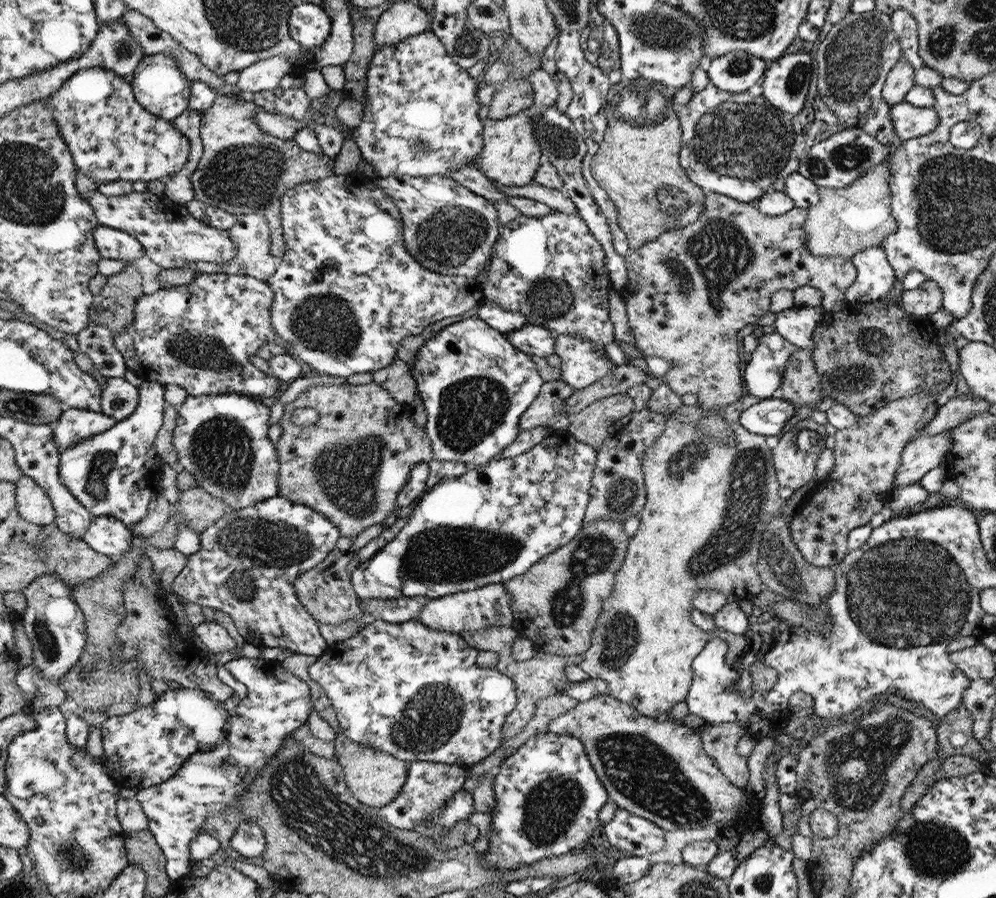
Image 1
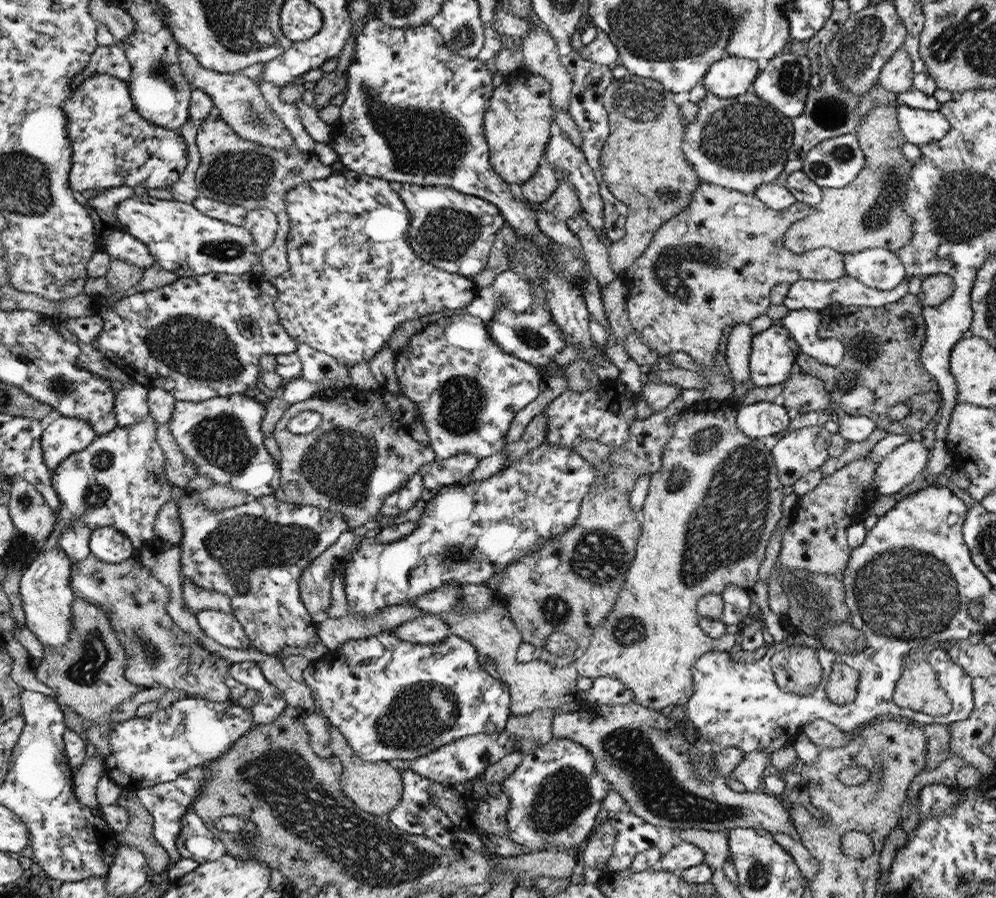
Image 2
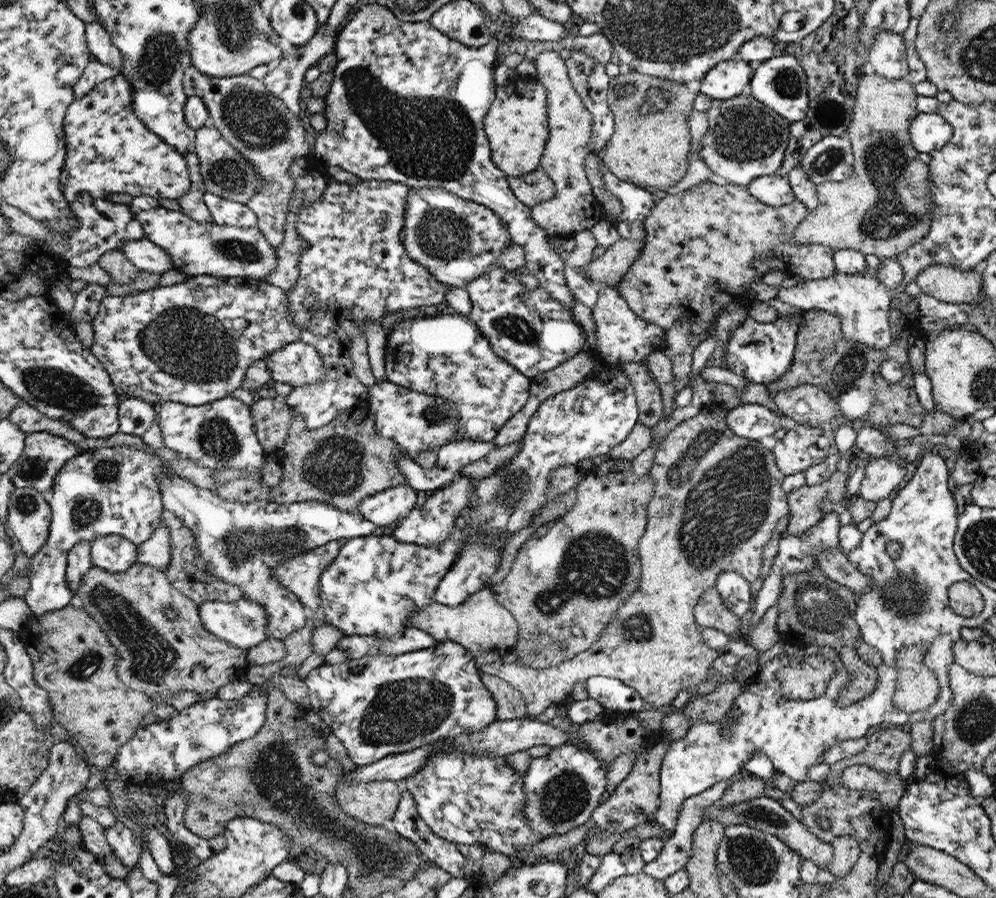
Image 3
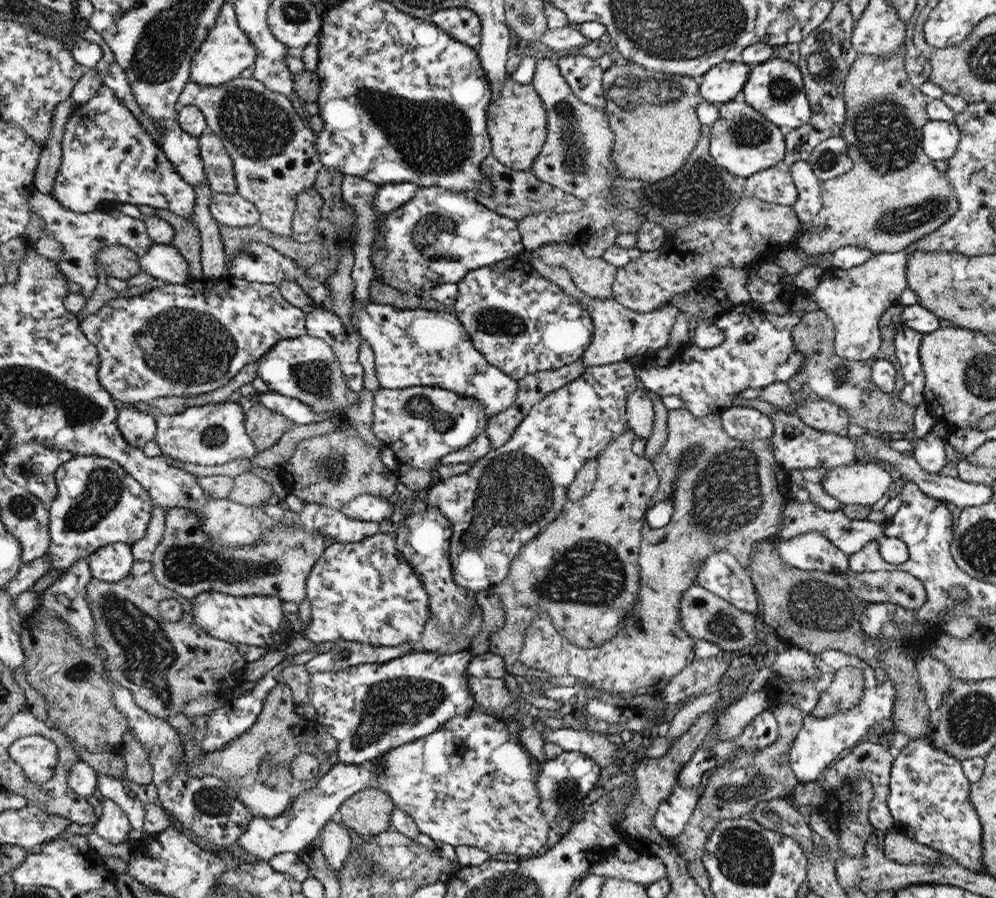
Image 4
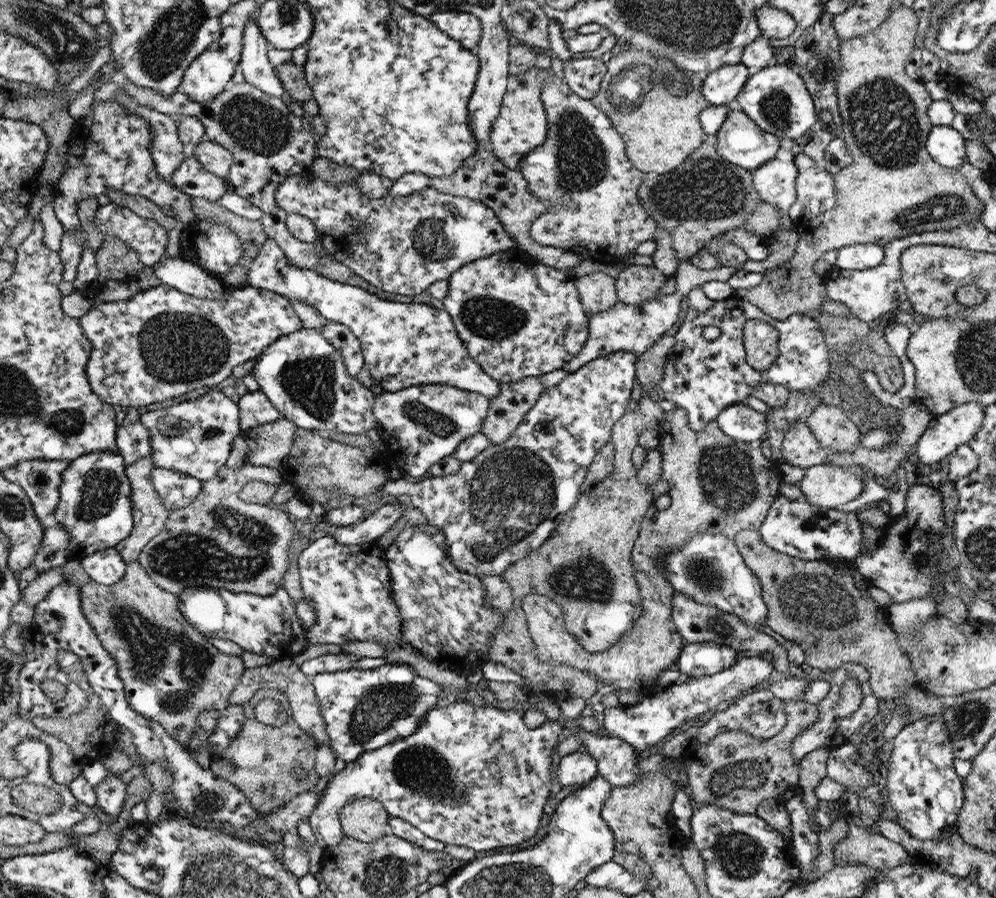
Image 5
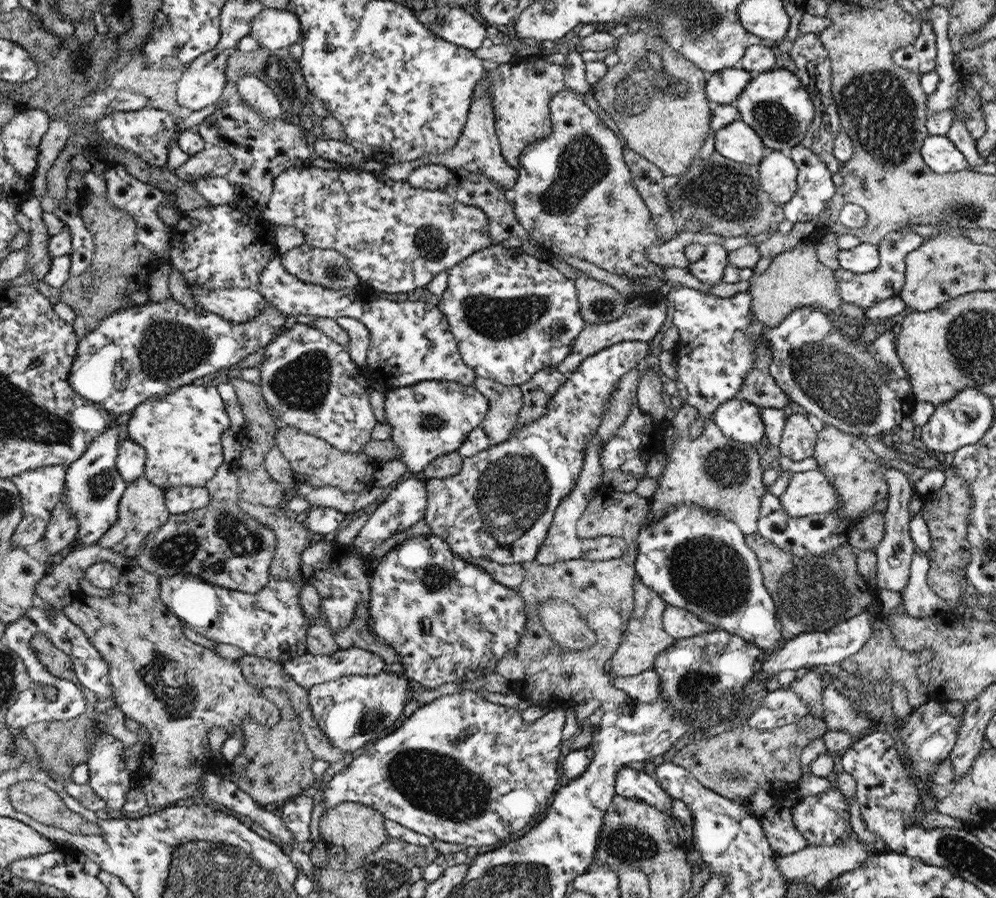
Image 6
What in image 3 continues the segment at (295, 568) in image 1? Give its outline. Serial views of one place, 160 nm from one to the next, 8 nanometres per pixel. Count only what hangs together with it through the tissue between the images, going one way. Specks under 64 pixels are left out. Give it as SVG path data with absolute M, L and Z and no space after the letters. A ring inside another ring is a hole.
M165 463L162 487L162 503L165 510L182 519L184 526L198 539L199 553L206 563L207 571L218 579L238 585L243 590L242 598L262 604L268 614L268 638L284 640L292 633L298 632L309 621L309 611L291 591L275 578L275 571L284 561L299 556L330 541L345 541L356 537L372 535L376 524L366 519L357 511L338 510L325 502L302 501L293 503L277 503L261 497L252 502L239 503L223 499L215 490L198 487L188 479L174 474L174 470Z

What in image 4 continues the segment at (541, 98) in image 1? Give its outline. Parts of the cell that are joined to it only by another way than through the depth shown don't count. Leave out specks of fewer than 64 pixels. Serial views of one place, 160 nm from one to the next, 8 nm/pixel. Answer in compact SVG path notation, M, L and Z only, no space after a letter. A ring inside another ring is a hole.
M508 79L498 98L492 102L487 111L487 130L492 139L492 154L504 166L519 170L528 171L536 161L540 150L547 141L547 109L543 105L538 91L532 83L521 84L514 79Z

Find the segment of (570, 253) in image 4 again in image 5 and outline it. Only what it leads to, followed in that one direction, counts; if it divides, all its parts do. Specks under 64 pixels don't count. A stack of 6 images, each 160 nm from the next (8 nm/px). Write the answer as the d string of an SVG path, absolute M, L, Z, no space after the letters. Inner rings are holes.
M598 272L584 277L575 277L574 281L589 315L611 309L619 302L614 277Z

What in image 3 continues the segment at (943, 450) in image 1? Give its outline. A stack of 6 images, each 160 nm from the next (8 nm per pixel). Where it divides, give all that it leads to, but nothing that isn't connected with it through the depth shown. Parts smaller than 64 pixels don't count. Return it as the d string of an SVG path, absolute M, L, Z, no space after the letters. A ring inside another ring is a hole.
M896 456L874 459L866 466L864 480L856 496L876 502L891 496L906 478L906 464Z

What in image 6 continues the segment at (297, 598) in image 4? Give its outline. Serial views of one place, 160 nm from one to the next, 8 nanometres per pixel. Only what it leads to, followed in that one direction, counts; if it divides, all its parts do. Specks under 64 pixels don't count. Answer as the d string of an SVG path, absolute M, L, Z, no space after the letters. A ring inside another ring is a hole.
M228 464L220 466L218 473L205 486L211 494L208 506L184 514L171 514L169 519L146 541L141 553L136 556L138 566L160 577L176 577L181 574L198 577L216 586L256 594L270 582L270 565L276 548L276 535L271 528L242 512L236 495L236 474Z

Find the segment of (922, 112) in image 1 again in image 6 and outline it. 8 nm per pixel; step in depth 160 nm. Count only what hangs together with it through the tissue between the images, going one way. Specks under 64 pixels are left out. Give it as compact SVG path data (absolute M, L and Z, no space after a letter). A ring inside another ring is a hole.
M929 135L921 151L924 161L938 174L953 173L968 168L964 155L946 135Z

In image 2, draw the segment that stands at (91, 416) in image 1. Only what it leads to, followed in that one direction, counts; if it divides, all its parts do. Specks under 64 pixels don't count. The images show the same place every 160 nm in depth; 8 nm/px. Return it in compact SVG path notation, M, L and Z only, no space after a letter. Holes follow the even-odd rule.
M67 415L47 423L42 439L45 461L52 471L60 469L73 454L86 450L97 438L91 422Z

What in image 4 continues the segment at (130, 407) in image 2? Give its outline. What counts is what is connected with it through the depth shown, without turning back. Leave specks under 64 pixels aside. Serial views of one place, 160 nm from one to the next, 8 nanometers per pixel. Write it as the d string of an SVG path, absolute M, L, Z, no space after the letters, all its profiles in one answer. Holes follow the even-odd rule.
M135 408L120 410L119 427L126 441L138 449L143 449L157 433L154 418Z

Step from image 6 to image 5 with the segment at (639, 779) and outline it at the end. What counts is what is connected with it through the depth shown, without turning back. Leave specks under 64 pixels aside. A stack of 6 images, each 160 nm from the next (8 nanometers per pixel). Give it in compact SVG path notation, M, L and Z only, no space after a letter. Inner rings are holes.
M588 731L581 732L579 737L585 746L582 750L595 755L599 761L600 776L607 778L614 788L628 786L641 778L636 760L638 754L621 738Z

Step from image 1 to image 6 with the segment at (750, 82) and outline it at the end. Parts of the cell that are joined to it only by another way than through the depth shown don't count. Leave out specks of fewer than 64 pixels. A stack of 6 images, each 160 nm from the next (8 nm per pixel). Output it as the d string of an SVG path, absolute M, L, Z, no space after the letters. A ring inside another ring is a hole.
M740 66L714 72L707 79L707 97L714 105L730 104L743 93L751 80L751 74Z

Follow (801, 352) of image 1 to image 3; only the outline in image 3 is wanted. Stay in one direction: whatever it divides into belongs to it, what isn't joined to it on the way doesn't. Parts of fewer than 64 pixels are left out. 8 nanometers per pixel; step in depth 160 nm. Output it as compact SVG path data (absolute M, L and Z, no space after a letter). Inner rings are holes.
M806 384L779 391L773 403L782 415L800 425L832 430L829 422L836 417L836 402L822 388Z

